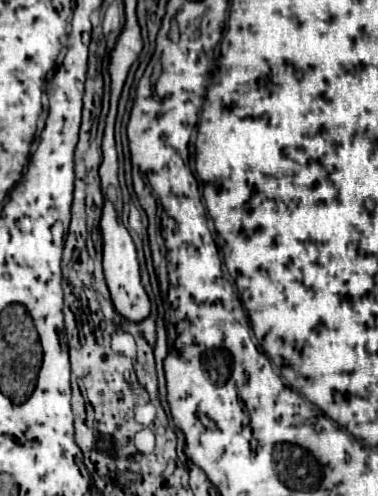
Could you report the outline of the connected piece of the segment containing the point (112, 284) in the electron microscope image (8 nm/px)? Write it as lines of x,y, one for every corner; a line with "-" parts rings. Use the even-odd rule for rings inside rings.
109,199
105,201
105,215
101,219
101,233
103,233
103,271
105,271
105,281
111,291
111,299
115,309
129,321
143,321
151,313
151,301
141,285
141,271
139,271
139,261
137,261
137,251
131,235
127,233
127,227
121,221
121,213
117,203
111,203

